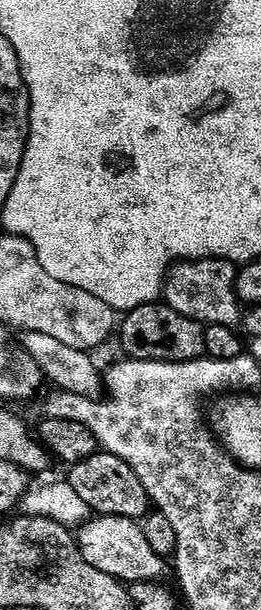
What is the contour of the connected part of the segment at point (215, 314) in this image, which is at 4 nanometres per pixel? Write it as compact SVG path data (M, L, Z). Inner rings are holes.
M184 259L167 266L161 298L176 313L203 325L234 327L240 319L238 295L234 292L235 264L227 259Z

